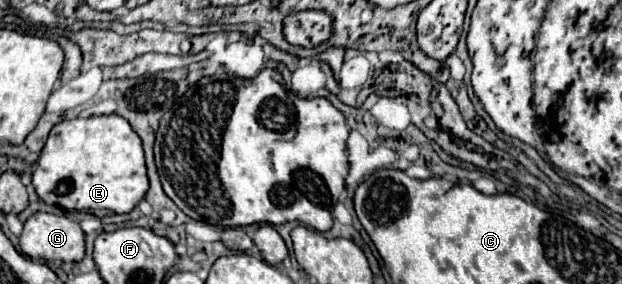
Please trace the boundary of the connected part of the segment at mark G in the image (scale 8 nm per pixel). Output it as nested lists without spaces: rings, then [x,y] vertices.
[[[35,212],[23,226],[21,250],[33,260],[63,260],[63,262],[81,262],[85,256],[85,234],[81,226],[65,214]]]

